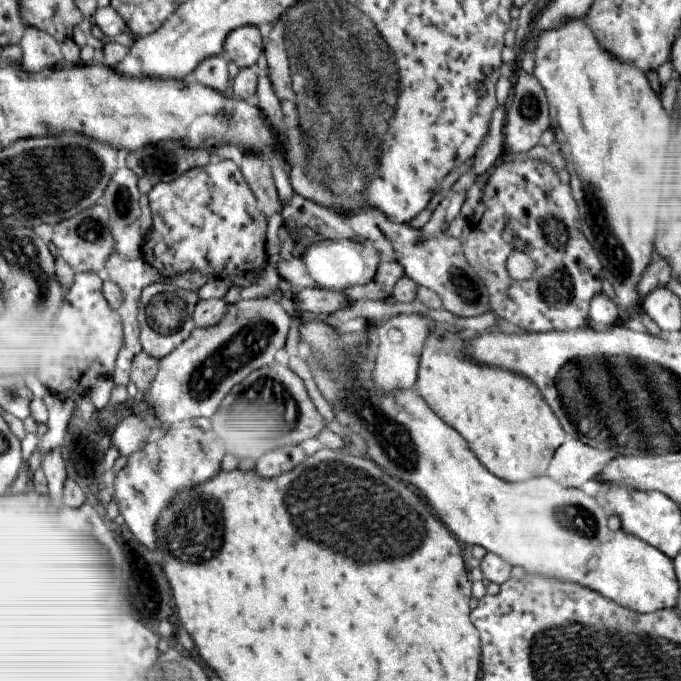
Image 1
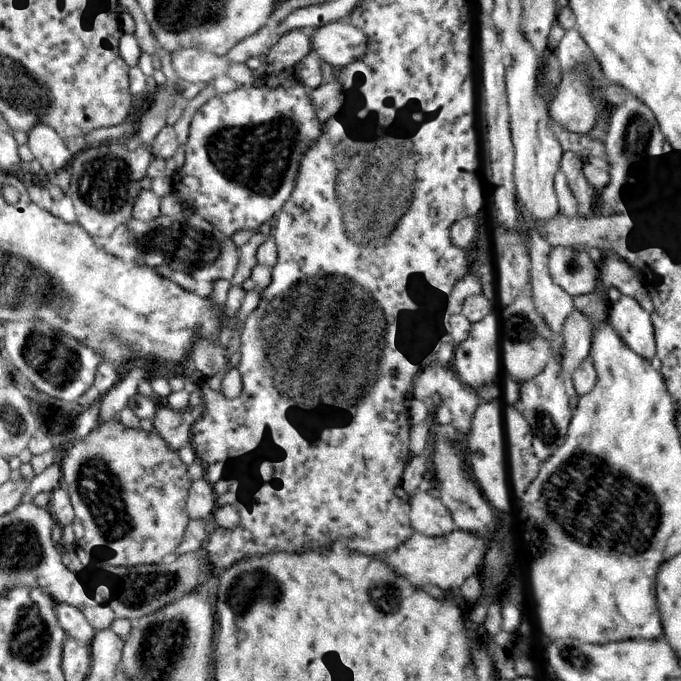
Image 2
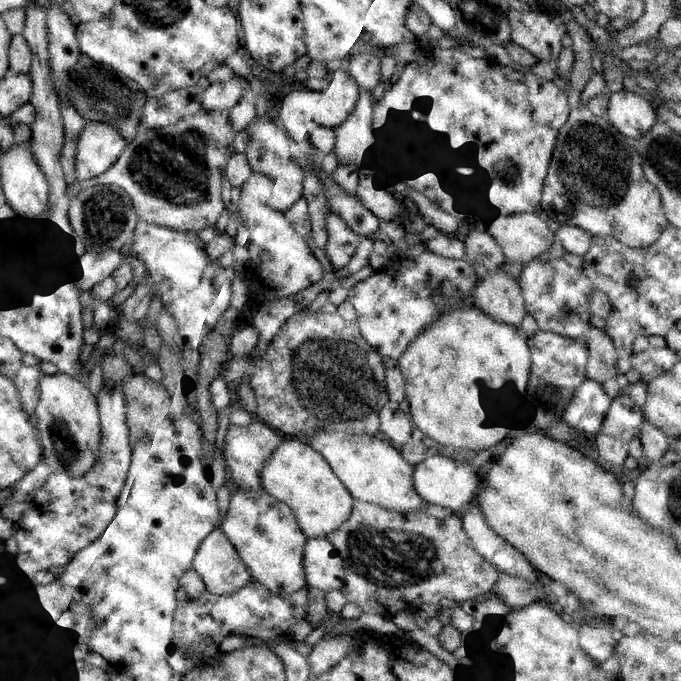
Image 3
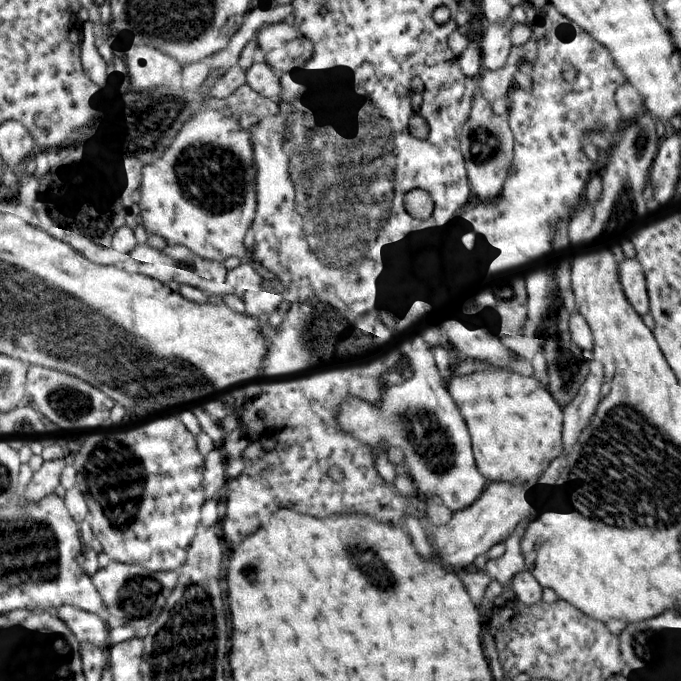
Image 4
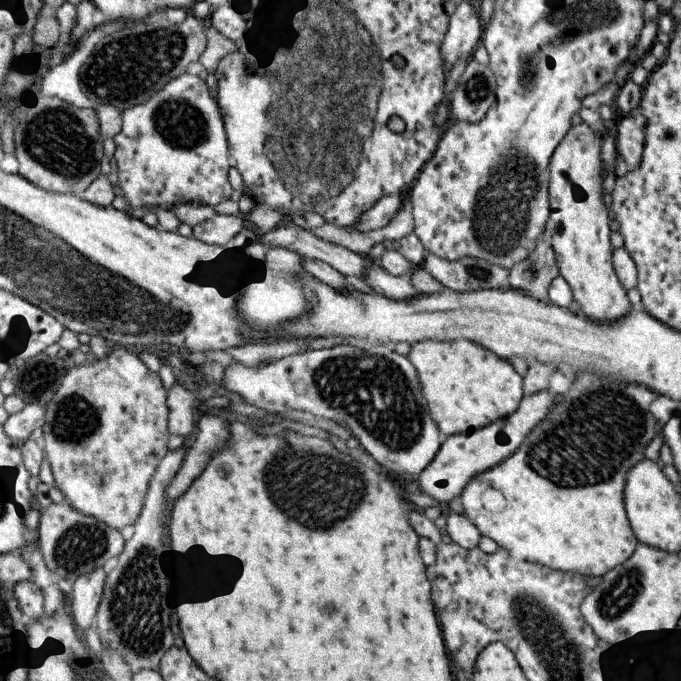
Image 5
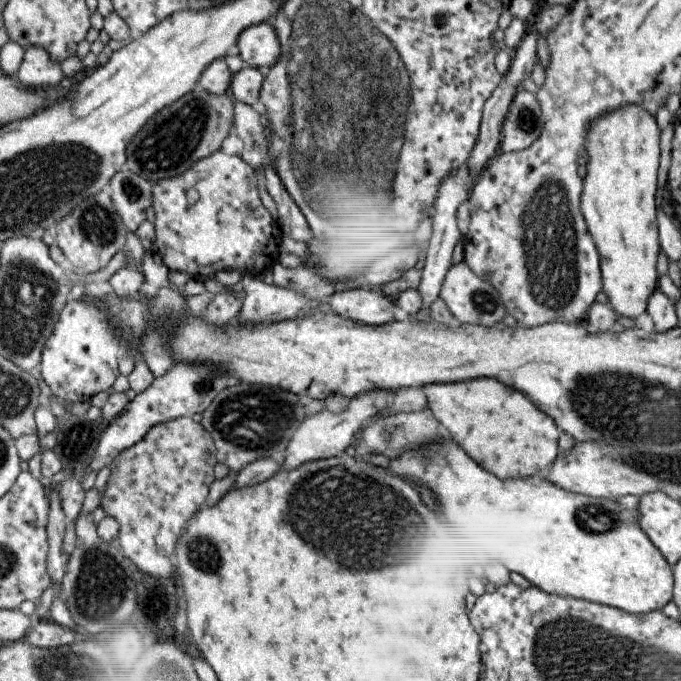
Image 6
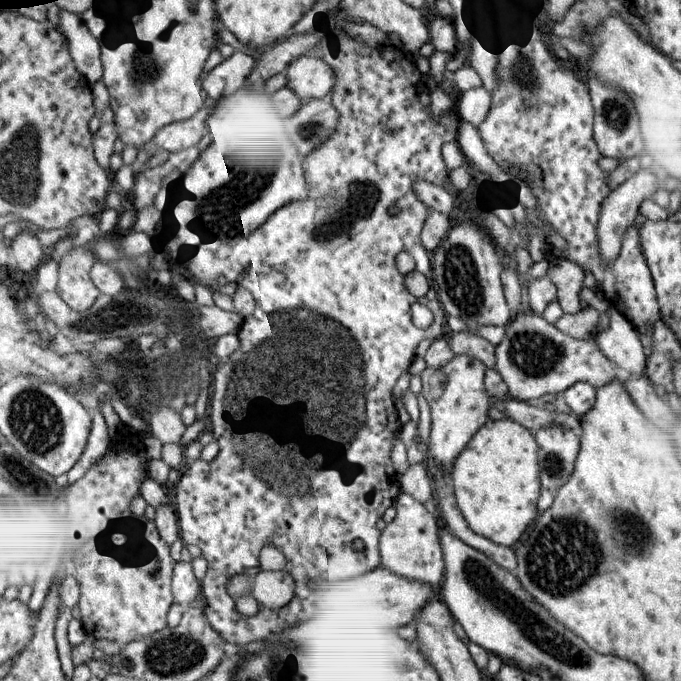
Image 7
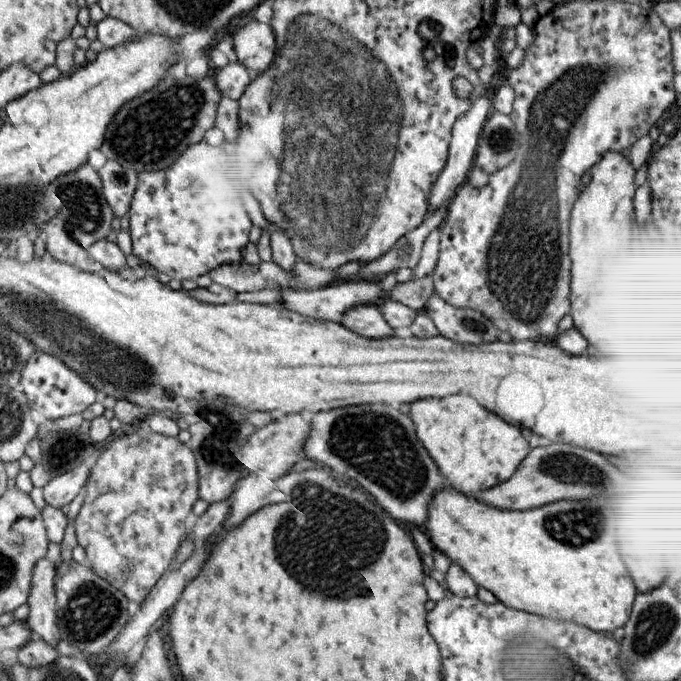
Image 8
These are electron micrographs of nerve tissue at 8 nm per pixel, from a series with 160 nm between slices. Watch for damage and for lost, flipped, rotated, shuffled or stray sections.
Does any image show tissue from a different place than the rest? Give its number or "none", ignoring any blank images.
3

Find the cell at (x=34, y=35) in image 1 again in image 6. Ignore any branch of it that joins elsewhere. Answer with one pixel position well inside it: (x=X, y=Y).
(x=37, y=69)

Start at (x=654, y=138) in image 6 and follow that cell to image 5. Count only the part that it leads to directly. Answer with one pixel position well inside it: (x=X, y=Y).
(x=579, y=232)

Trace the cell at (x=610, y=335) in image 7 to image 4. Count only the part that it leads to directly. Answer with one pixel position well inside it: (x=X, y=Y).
(x=630, y=279)

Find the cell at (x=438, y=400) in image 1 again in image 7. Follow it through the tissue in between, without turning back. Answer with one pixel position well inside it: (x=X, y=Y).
(x=496, y=481)

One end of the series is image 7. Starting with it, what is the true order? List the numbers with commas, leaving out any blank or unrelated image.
7, 2, 4, 5, 8, 6, 1

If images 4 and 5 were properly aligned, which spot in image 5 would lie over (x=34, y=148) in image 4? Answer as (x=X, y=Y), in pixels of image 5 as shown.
(x=11, y=86)

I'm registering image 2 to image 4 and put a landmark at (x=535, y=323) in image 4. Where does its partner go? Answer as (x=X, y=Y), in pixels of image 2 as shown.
(x=540, y=359)

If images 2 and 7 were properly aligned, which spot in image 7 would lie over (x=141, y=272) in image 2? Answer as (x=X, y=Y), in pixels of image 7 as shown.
(x=121, y=342)

